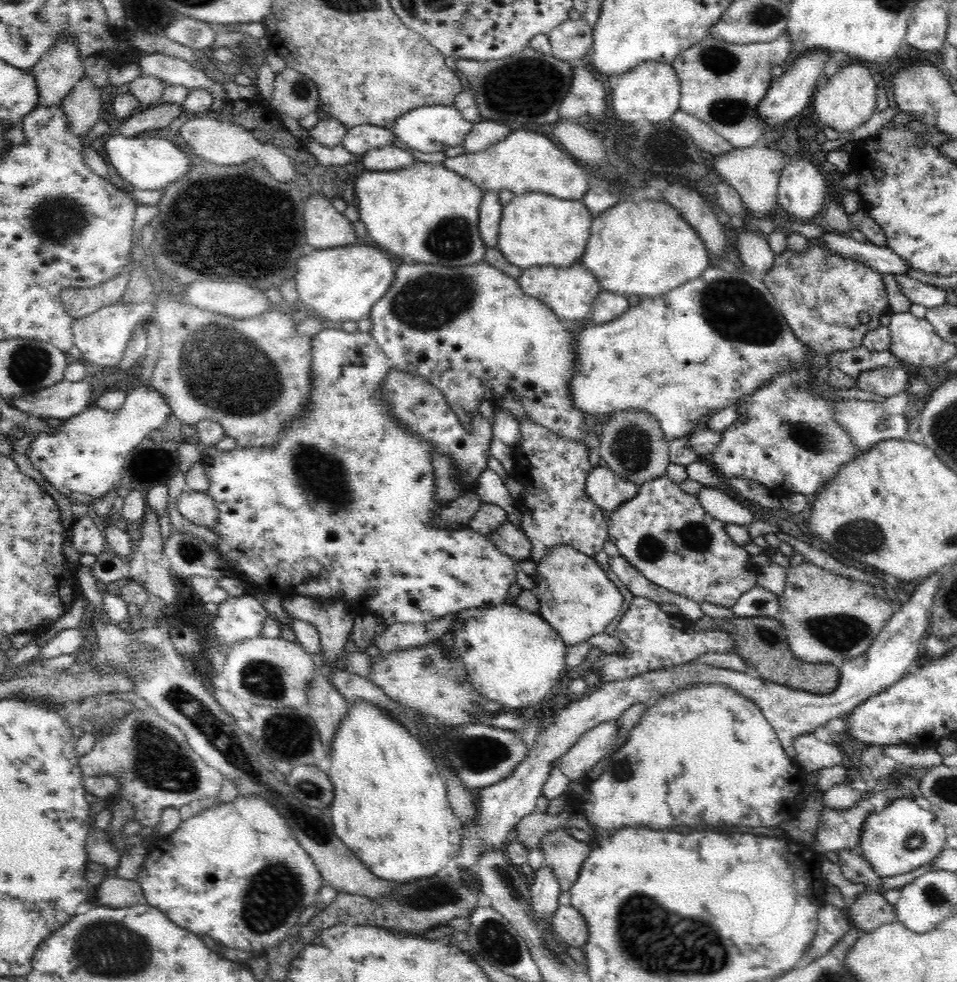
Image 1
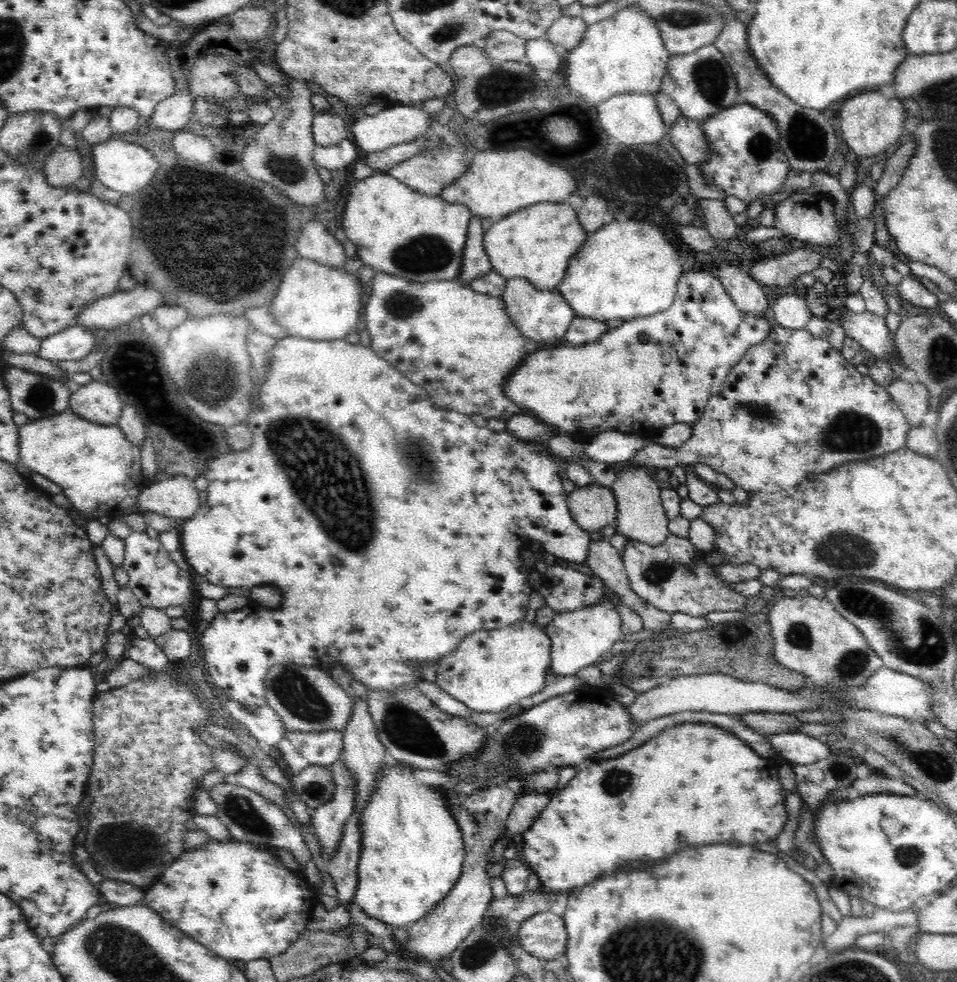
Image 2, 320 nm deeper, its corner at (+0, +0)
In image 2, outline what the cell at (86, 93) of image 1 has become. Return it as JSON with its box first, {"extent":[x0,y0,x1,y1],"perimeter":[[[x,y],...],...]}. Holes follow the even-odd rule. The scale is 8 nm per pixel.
{"extent":[43,145,82,188],"perimeter":[[[58,145],[46,160],[43,168],[43,175],[51,188],[66,188],[78,182],[82,176],[82,156],[78,153],[77,147],[68,148]]]}

